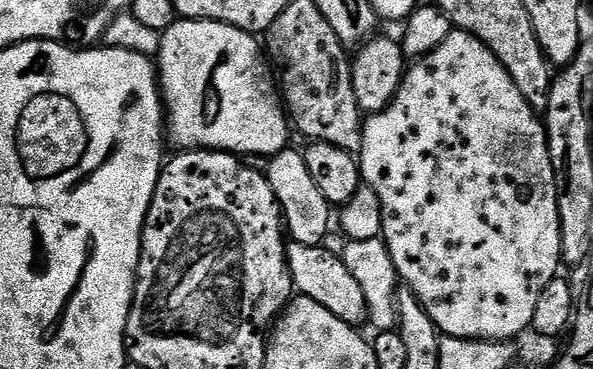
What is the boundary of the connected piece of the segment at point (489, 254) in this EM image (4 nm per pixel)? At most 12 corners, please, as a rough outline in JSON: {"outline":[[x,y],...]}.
{"outline":[[454,29],[364,120],[442,336],[513,341],[563,267],[542,116]]}

